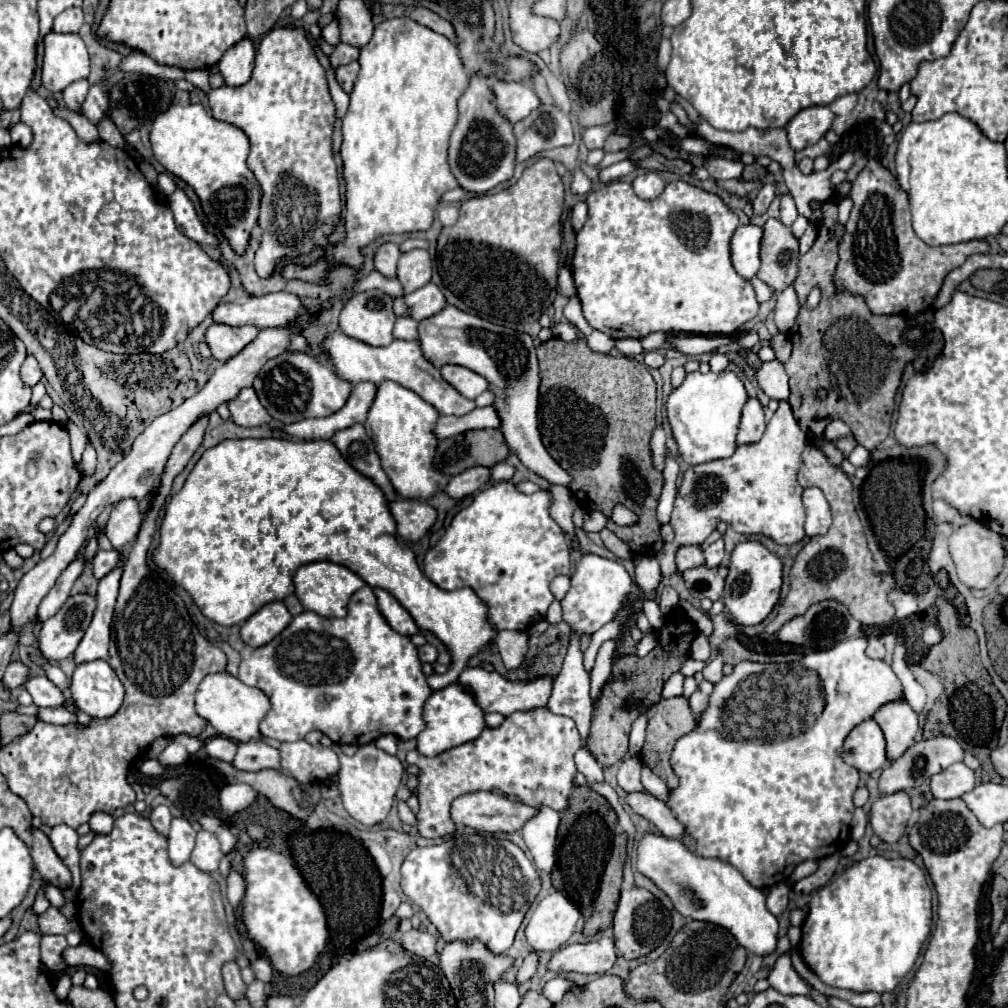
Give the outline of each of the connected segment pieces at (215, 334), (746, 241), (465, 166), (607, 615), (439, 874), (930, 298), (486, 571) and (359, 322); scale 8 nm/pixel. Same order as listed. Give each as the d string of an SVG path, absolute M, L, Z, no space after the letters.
M212 324L206 330L206 342L212 350L212 356L220 362L230 360L232 356L236 356L236 352L240 352L240 348L246 348L252 340L256 340L256 332L260 332L260 328L256 326L240 326L240 328L232 328L226 324Z
M756 224L740 226L732 236L732 264L736 272L744 278L754 278L760 270L760 240L764 236L764 228Z
M472 74L468 90L458 100L458 122L452 130L448 162L458 184L474 194L484 194L506 182L516 166L516 134L510 120L496 112L488 76Z
M584 554L572 574L572 588L562 600L564 620L580 634L594 634L606 622L610 622L622 608L626 596L634 588L634 578L618 560L608 560L596 554Z
M468 834L456 836L436 846L414 848L402 864L402 890L426 912L444 940L480 938L492 952L502 954L512 946L530 904L540 892L540 876L526 854L510 840Z
M874 158L868 160L866 168L852 182L850 196L854 200L854 208L840 242L840 262L834 280L838 286L864 296L874 314L914 316L928 310L934 304L940 284L948 272L960 268L972 254L990 252L990 244L986 240L970 240L940 248L924 244L912 228L908 192L896 184L896 174Z
M494 482L480 490L472 504L462 508L448 526L436 548L430 548L424 558L424 574L442 590L472 588L476 596L488 606L488 622L494 632L518 630L526 632L530 626L546 618L548 606L554 602L550 582L564 574L570 576L570 550L562 528L550 516L552 496L546 490L522 494L512 482Z
M380 290L354 294L340 312L342 332L370 346L388 346L394 340L394 324L392 298Z

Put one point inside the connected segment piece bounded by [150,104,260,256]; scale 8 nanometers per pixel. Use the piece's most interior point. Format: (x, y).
(210, 156)

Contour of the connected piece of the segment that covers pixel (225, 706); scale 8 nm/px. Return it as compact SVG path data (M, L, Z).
M220 672L220 674L208 674L196 692L196 712L208 720L214 730L220 736L232 738L236 742L248 742L248 740L262 740L262 732L260 732L260 722L264 720L264 716L270 710L270 700L268 696L252 686L246 686L244 682L240 682L238 678L234 678L228 672Z

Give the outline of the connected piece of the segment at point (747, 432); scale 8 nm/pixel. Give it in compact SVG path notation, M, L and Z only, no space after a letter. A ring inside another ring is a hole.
M750 398L742 410L740 432L738 432L736 444L754 444L764 434L764 428L766 428L766 422L764 422L762 404L756 398Z

